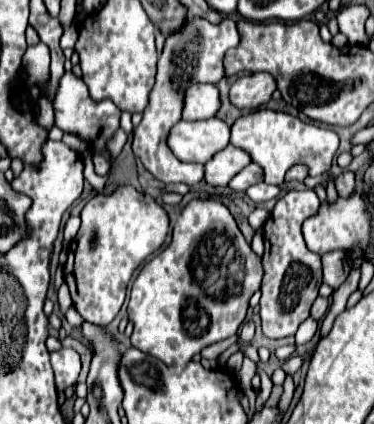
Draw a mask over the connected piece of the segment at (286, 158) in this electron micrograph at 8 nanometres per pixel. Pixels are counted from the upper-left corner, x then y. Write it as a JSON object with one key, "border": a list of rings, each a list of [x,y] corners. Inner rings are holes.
{"border":[[[256,109],[240,117],[230,129],[230,145],[246,151],[254,163],[264,169],[264,181],[270,185],[282,185],[290,167],[302,163],[308,167],[308,175],[316,177],[330,169],[334,153],[338,149],[338,135],[332,129],[324,129],[312,123],[304,123],[282,111]]]}

